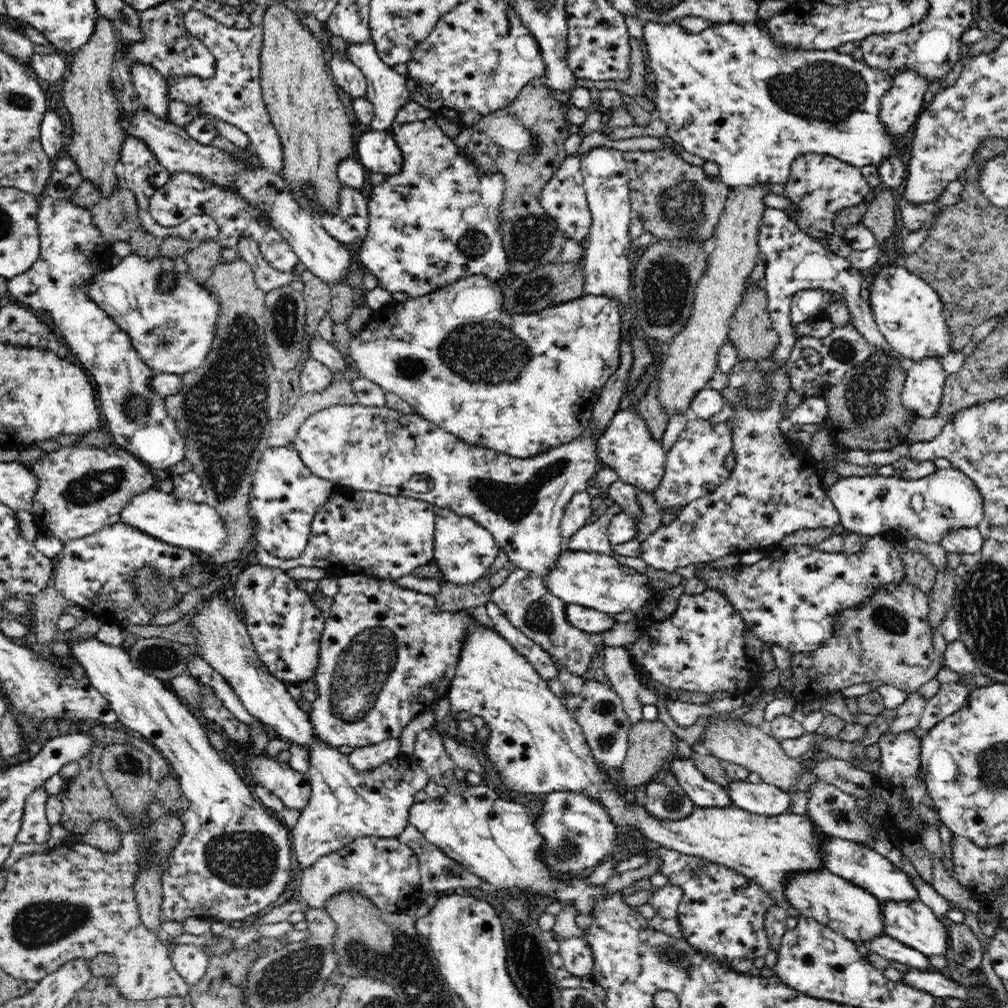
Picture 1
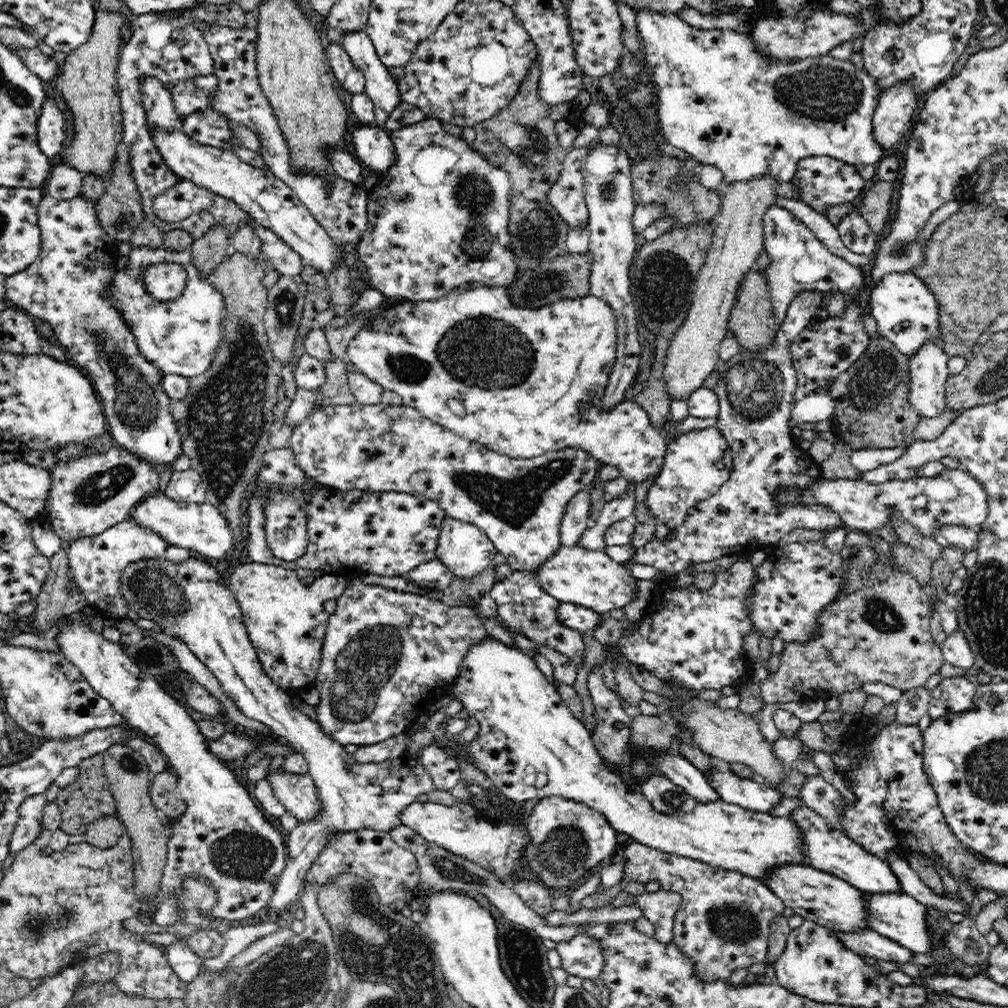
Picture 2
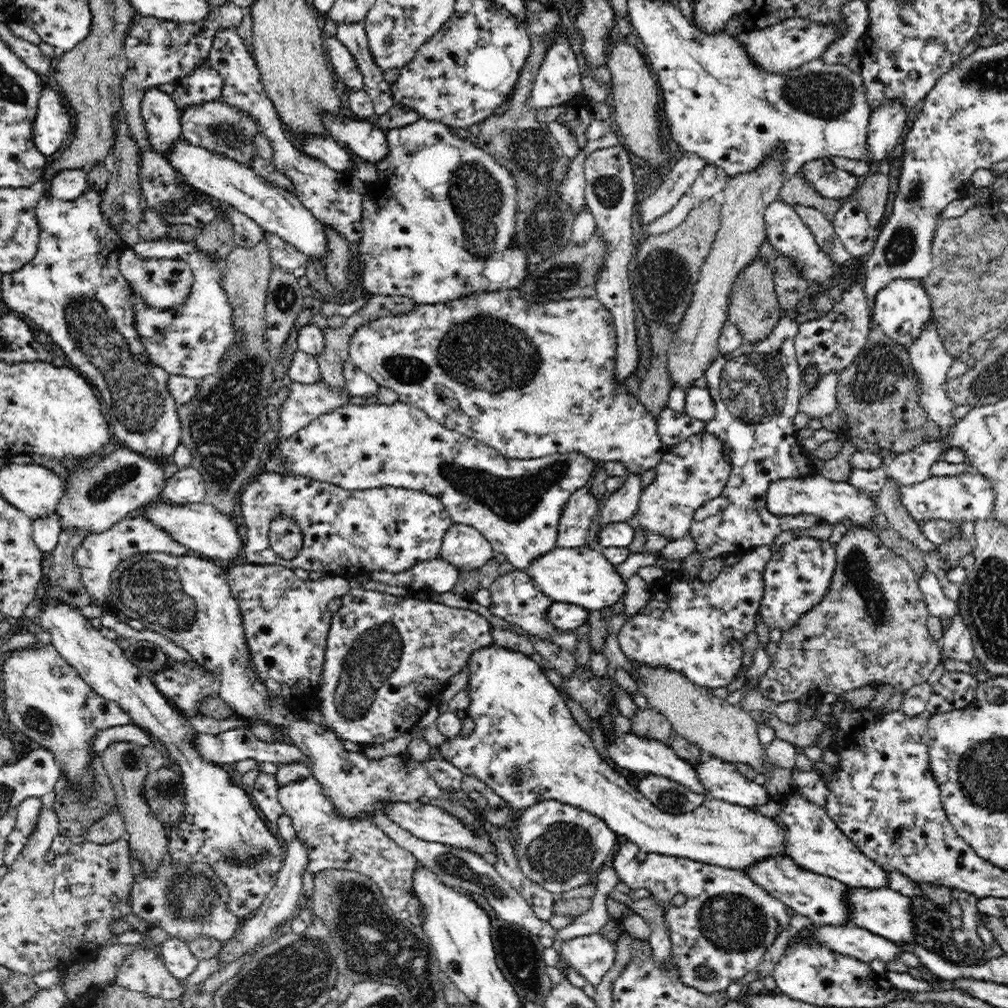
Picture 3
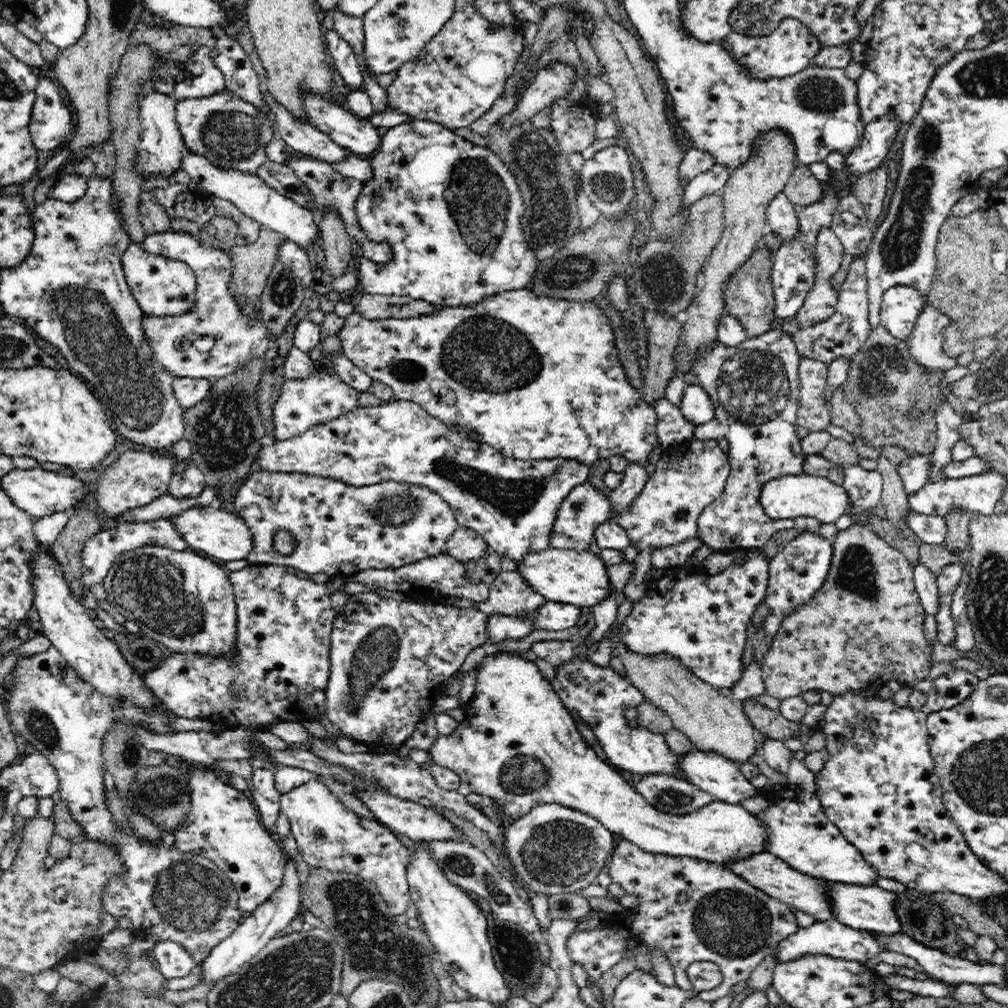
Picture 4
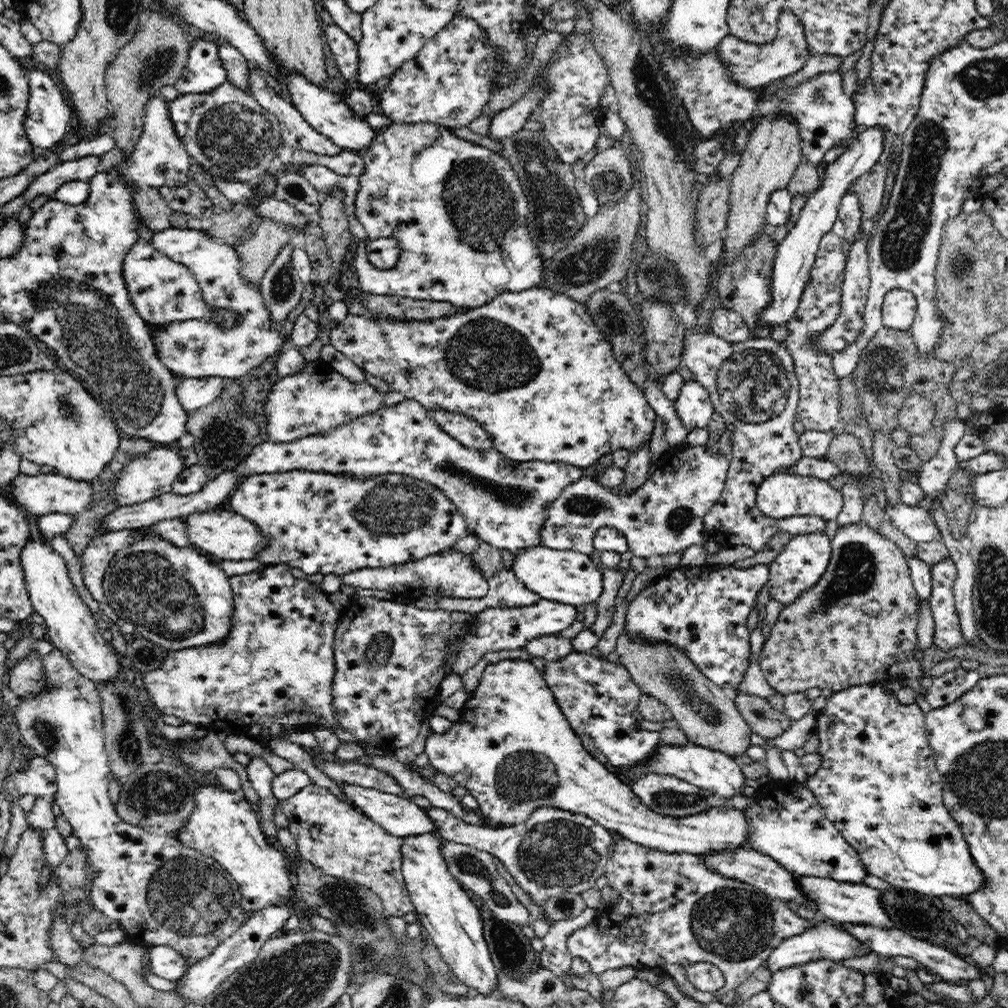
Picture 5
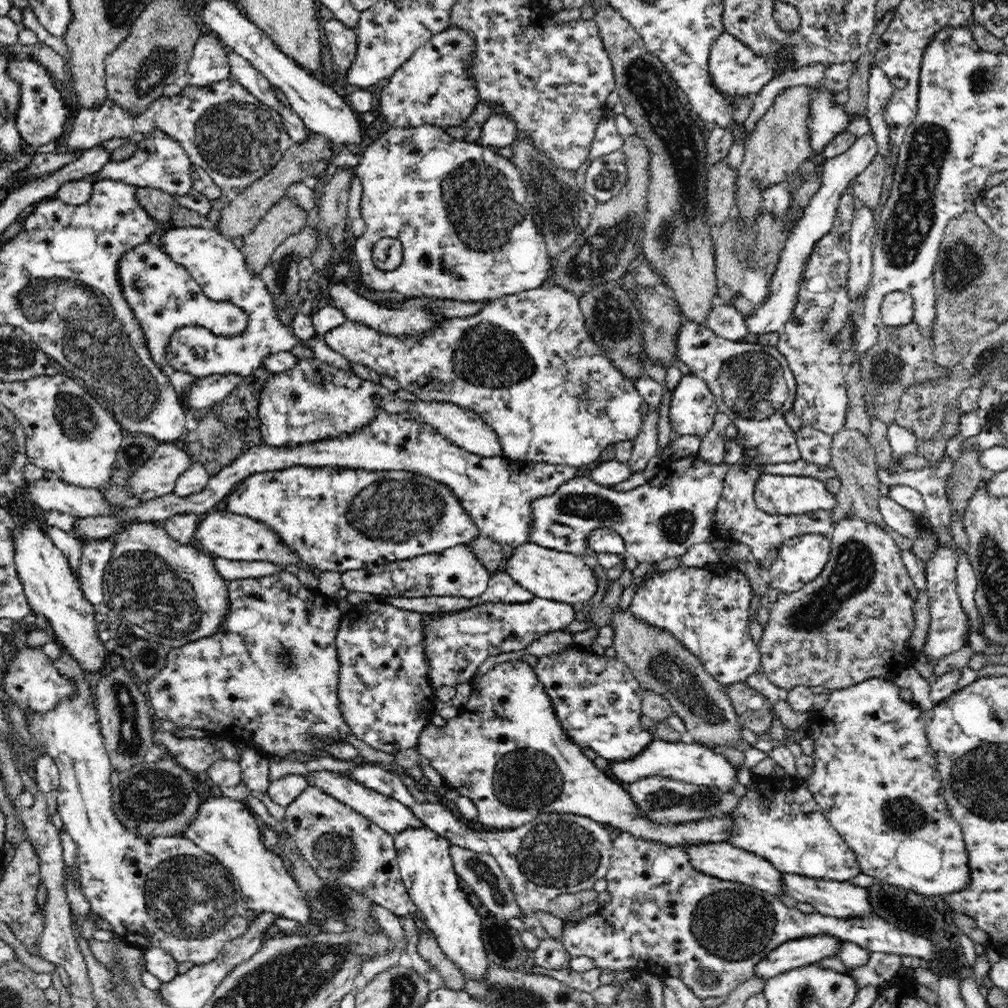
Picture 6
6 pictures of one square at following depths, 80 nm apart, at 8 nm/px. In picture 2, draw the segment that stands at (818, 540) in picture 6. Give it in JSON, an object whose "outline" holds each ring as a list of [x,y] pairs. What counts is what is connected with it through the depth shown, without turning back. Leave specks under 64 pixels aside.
{"outline":[[[824,541],[794,542],[776,546],[776,552],[768,556],[755,569],[753,585],[745,596],[745,610],[754,631],[762,637],[773,639],[780,637],[786,645],[798,643],[805,645],[820,636],[820,613],[841,593],[843,566],[840,553],[828,549]]]}

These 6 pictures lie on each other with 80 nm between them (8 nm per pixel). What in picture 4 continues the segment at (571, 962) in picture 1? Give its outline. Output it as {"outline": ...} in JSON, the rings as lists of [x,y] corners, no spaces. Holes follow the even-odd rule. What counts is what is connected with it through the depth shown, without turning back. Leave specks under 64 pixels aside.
{"outline":[[[623,839],[613,850],[607,873],[614,884],[622,886],[628,894],[634,894],[638,898],[638,904],[620,914],[609,914],[608,919],[601,922],[600,928],[574,932],[569,936],[566,948],[571,962],[578,963],[586,970],[590,983],[597,982],[601,974],[620,962],[627,942],[631,941],[631,952],[634,952],[633,948],[638,944],[646,944],[649,953],[650,950],[659,948],[675,972],[675,984],[682,989],[694,990],[685,972],[692,962],[708,961],[718,965],[723,982],[717,990],[698,993],[698,998],[713,1003],[718,998],[724,998],[738,982],[747,981],[758,964],[768,954],[776,951],[779,942],[796,934],[800,928],[788,905],[768,896],[740,874],[724,868],[720,863],[710,863],[692,857],[654,854],[643,851],[629,840]],[[681,896],[685,896],[685,899],[678,901]]]}

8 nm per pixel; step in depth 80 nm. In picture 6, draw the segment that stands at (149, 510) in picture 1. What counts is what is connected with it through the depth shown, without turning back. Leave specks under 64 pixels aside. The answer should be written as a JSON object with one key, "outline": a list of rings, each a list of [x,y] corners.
{"outline":[[[215,510],[200,516],[195,524],[193,537],[202,544],[204,552],[210,554],[213,558],[218,557],[235,561],[258,560],[281,566],[299,564],[298,555],[283,546],[282,542],[279,542],[278,535],[274,534],[274,531],[268,528],[266,524],[247,516],[234,514],[228,510]]]}

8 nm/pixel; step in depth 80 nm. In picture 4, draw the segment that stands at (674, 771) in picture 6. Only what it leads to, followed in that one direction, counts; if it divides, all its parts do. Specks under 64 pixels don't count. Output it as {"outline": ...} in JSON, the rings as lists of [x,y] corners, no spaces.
{"outline":[[[700,749],[677,755],[677,758],[678,762],[681,762],[681,768],[685,772],[686,778],[689,778],[688,782],[695,784],[702,791],[710,793],[714,800],[742,804],[742,802],[750,800],[750,798],[758,797],[758,788],[746,780],[744,774],[740,771],[740,763],[736,761],[730,761],[725,756],[719,755],[714,751],[703,751]]]}

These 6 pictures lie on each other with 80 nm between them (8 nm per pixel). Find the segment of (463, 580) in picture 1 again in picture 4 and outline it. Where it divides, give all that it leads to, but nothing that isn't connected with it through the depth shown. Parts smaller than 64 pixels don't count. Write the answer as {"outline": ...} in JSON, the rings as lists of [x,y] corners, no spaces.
{"outline":[[[456,528],[446,540],[446,554],[464,564],[480,559],[486,551],[487,542],[472,528]]]}

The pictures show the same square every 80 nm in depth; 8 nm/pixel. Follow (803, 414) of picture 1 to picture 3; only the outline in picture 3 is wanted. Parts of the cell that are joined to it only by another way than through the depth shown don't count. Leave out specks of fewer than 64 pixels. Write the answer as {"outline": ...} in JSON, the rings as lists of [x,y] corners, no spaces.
{"outline":[[[831,370],[822,376],[817,385],[801,398],[798,412],[802,411],[810,417],[828,416],[837,407],[836,386],[840,372]]]}

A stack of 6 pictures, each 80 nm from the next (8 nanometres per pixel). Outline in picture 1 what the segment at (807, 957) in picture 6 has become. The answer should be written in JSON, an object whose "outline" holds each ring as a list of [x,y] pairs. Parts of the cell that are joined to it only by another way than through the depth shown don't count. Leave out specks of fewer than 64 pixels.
{"outline":[[[886,934],[878,935],[877,938],[870,939],[866,946],[872,952],[876,952],[876,954],[880,954],[880,956],[886,958],[886,960],[895,960],[896,962],[907,964],[916,969],[931,969],[928,956],[902,944],[902,941],[896,940],[894,937]]]}

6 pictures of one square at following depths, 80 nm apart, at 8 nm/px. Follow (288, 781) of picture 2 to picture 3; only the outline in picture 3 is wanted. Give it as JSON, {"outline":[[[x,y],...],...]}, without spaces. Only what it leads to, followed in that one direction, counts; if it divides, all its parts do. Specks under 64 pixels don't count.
{"outline":[[[314,777],[278,786],[278,800],[290,816],[296,836],[309,845],[308,870],[316,875],[330,869],[351,870],[371,878],[379,887],[388,909],[406,916],[408,900],[413,897],[413,872],[417,858],[398,846],[377,824],[368,818],[338,818],[334,803],[322,793],[322,785]]]}

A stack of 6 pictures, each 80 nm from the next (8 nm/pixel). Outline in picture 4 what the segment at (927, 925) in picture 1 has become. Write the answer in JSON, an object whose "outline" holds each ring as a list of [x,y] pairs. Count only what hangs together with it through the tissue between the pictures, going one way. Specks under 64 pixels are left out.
{"outline":[[[830,882],[830,895],[835,904],[835,914],[838,922],[850,928],[861,929],[862,931],[875,932],[880,935],[900,935],[902,927],[896,917],[895,905],[898,903],[896,892],[884,890],[878,885],[864,886],[848,883]]]}

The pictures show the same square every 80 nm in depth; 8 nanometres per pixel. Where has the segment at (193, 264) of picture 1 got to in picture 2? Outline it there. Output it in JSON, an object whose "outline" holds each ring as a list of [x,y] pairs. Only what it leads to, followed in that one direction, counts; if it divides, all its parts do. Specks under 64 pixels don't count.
{"outline":[[[217,223],[190,246],[192,263],[202,275],[209,275],[231,253],[227,232]]]}

